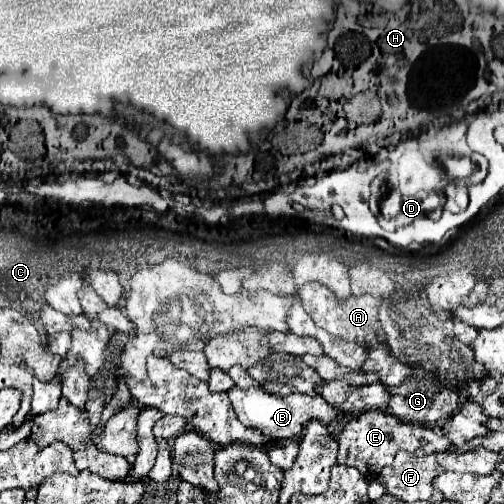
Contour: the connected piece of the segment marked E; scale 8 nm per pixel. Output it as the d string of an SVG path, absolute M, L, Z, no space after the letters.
M369 411L369 413L363 413L359 417L353 417L345 425L345 429L341 431L337 463L347 465L347 467L355 467L365 477L371 479L385 465L389 465L391 459L401 449L409 451L411 455L429 455L429 453L437 453L437 451L449 451L449 447L451 447L451 439L443 437L441 433L435 433L429 427L403 423L403 421L399 421L391 415L385 415L381 411Z

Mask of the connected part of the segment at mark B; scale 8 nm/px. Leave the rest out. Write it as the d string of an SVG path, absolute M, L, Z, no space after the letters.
M233 387L229 391L229 399L233 403L237 419L247 427L259 429L269 439L293 439L293 437L299 437L303 433L303 427L313 419L319 419L321 423L331 425L339 417L339 409L335 409L333 405L327 405L323 397L309 397L299 393L289 397L279 397L279 395L271 395L263 391L261 387L249 387L249 389Z

